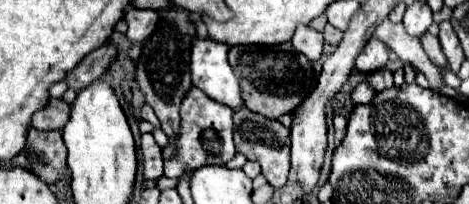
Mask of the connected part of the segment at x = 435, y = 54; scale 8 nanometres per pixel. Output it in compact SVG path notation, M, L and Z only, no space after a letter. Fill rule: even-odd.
M423 34L421 36L421 44L423 44L423 48L425 48L425 52L427 52L427 56L431 58L431 62L437 66L437 68L447 68L447 58L445 58L445 54L443 54L443 50L441 50L441 44L439 44L439 38L437 36L433 36L433 34Z

